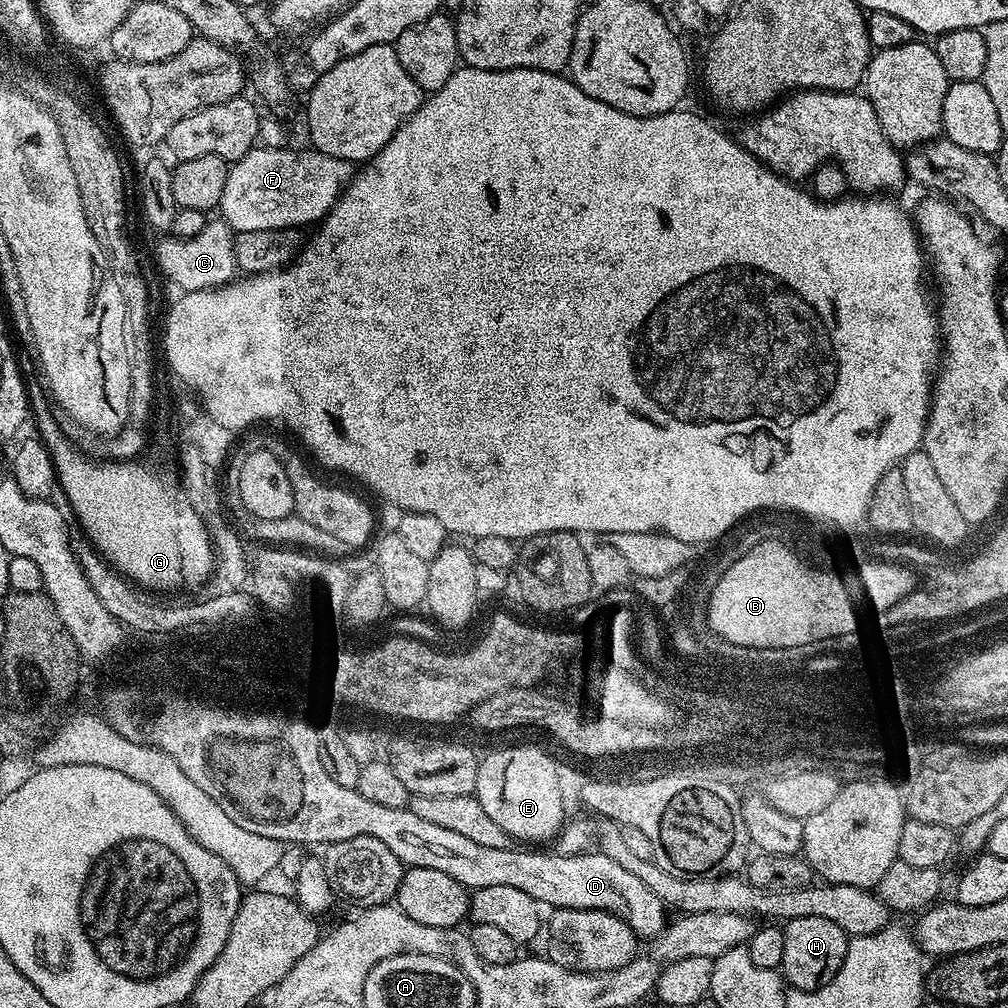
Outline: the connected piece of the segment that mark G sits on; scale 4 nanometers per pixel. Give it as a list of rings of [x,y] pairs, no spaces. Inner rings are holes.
[[[29,379],[26,384],[30,416],[34,424],[36,420],[36,428],[40,431],[37,432],[38,439],[52,455],[59,491],[64,491],[87,542],[125,580],[141,589],[149,588],[152,592],[199,589],[201,584],[197,580],[188,580],[188,576],[184,576],[180,532],[176,532],[176,516],[180,516],[180,508],[189,506],[184,504],[188,492],[182,483],[181,469],[172,472],[168,464],[100,462],[83,456],[74,445],[68,444],[67,434],[56,421],[57,413],[41,381],[37,380]]]

